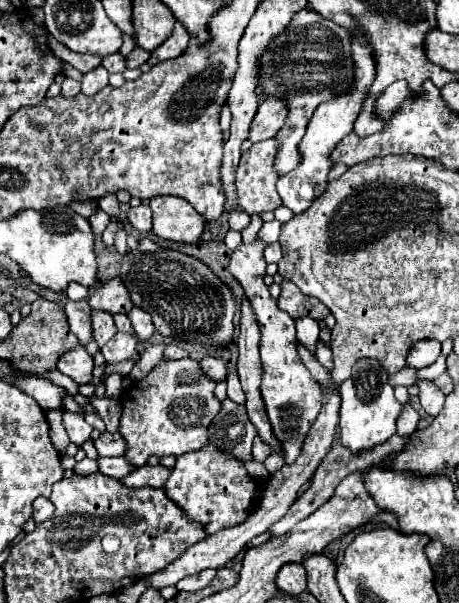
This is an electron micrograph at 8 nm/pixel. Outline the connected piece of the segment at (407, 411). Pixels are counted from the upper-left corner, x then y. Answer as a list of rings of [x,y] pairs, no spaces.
[[[406,403],[406,405],[402,407],[398,419],[396,419],[398,435],[402,435],[402,437],[412,435],[412,433],[416,431],[416,425],[418,425],[418,413],[416,413],[416,409],[414,409],[410,403]]]

